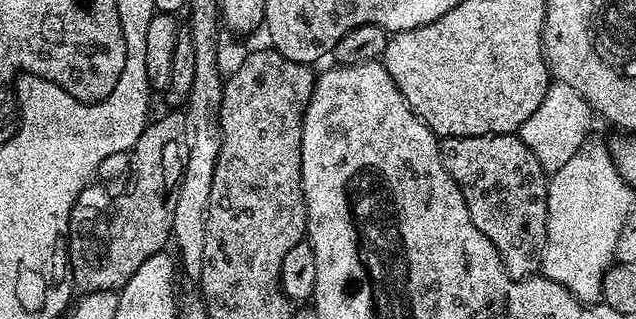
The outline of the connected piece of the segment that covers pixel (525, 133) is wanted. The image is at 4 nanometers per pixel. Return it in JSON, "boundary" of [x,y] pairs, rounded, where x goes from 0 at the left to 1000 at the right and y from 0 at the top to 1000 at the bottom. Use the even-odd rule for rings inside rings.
{"boundary":[[[869,251],[858,285],[858,310],[840,345],[840,361],[821,386],[814,423],[833,473],[840,473],[840,498],[855,530],[855,539],[866,549],[885,524],[895,498],[903,498],[909,473],[917,461],[918,445],[926,439],[931,404],[934,357],[921,310],[903,285],[903,273],[890,273],[890,260]]]}

